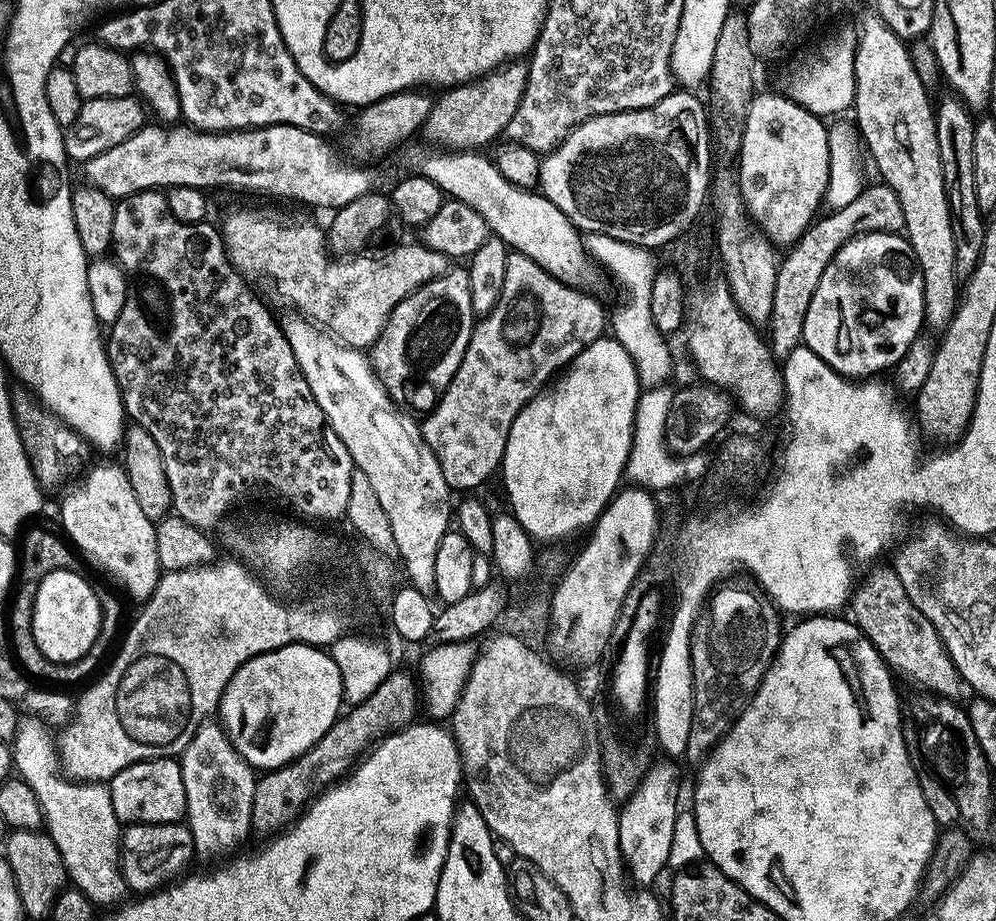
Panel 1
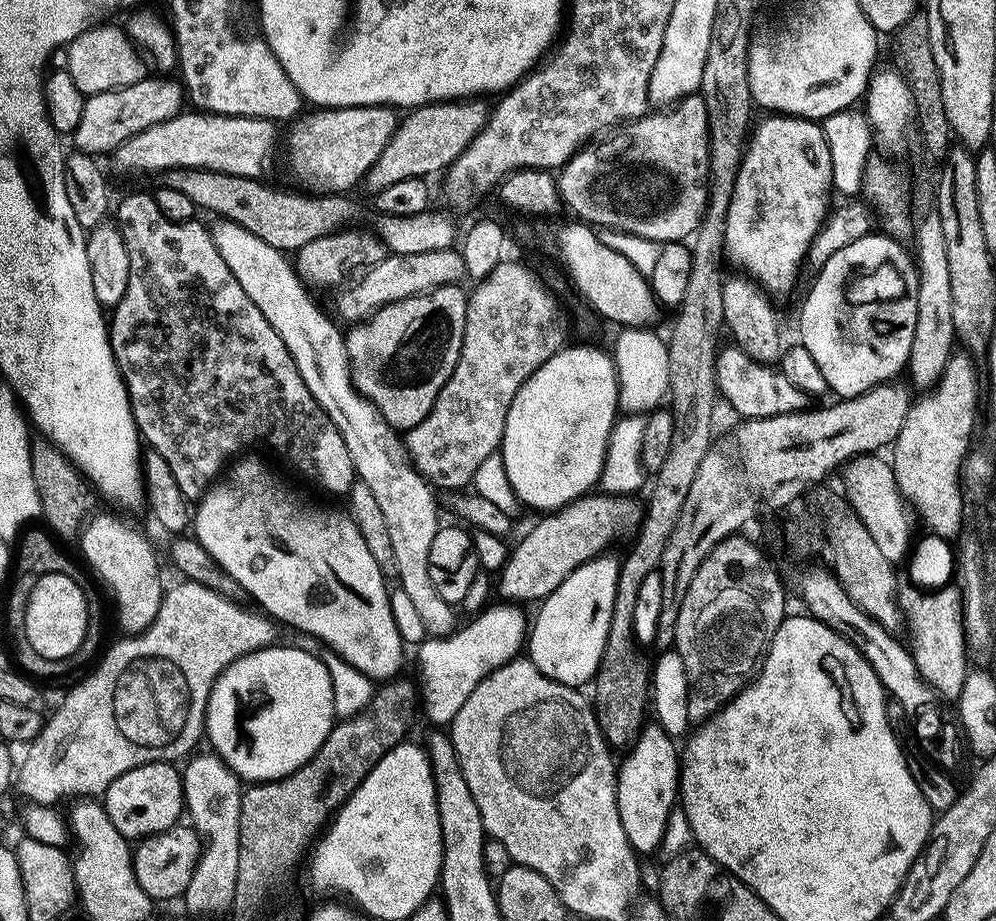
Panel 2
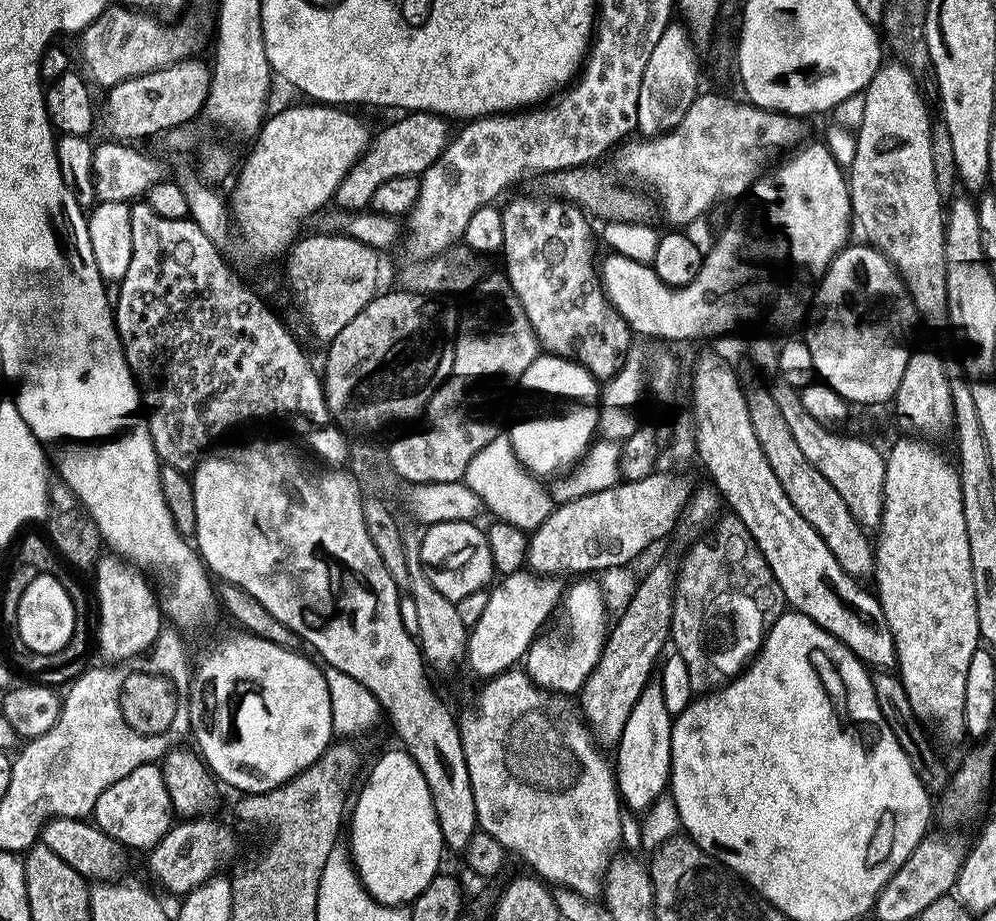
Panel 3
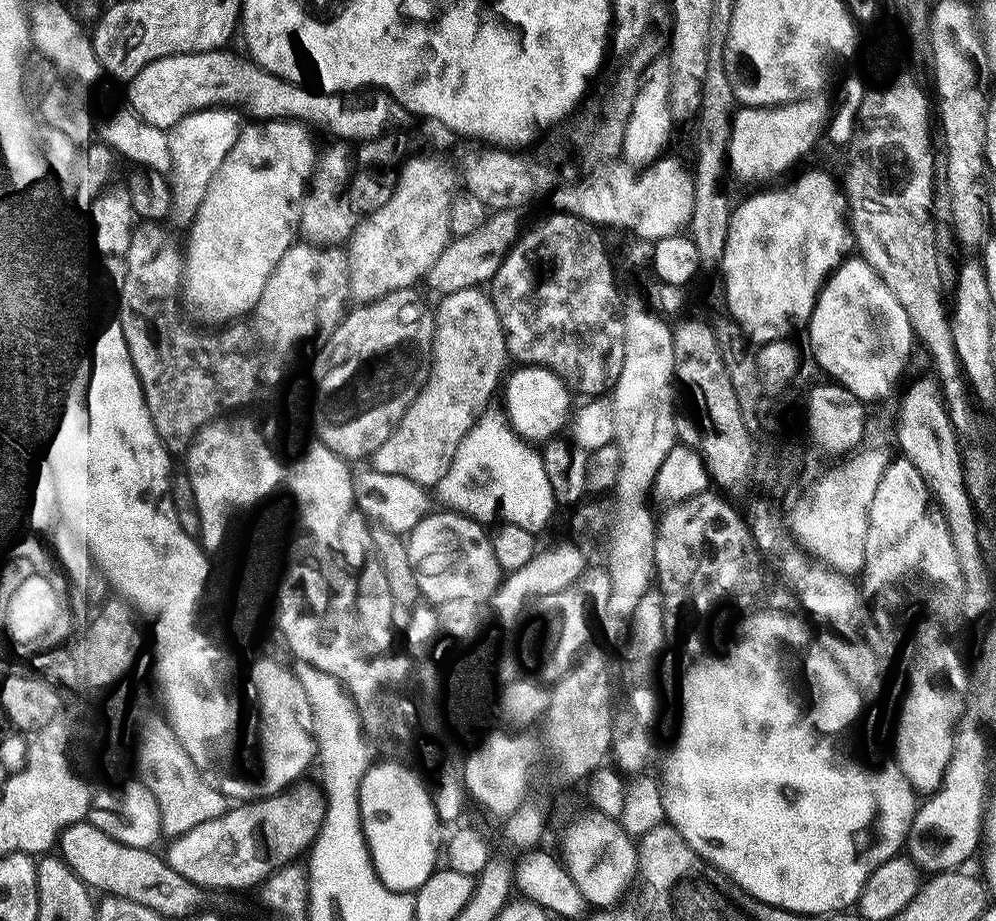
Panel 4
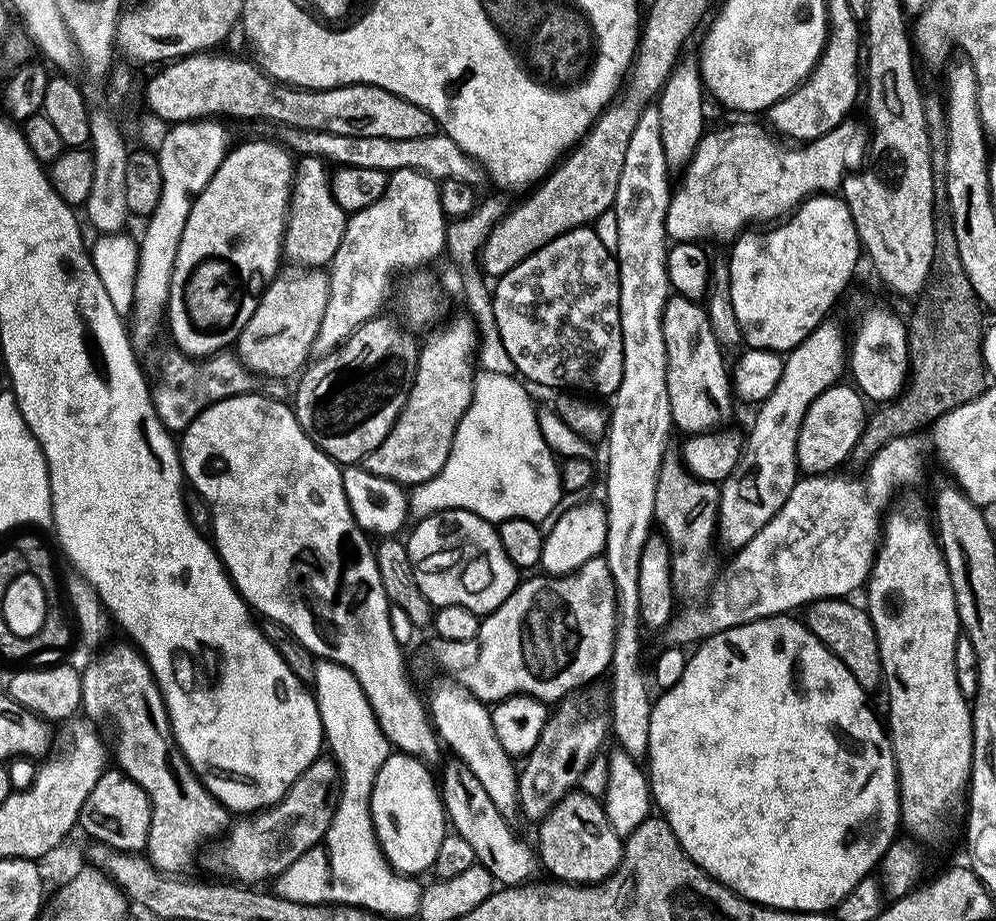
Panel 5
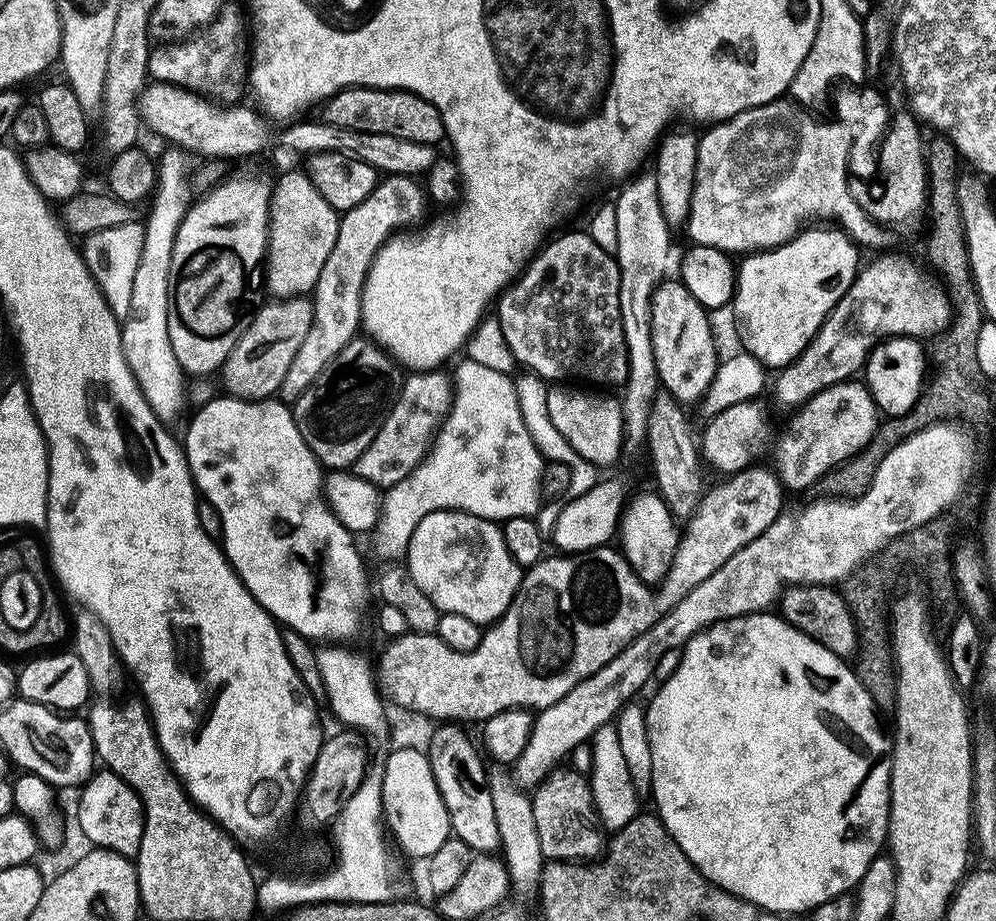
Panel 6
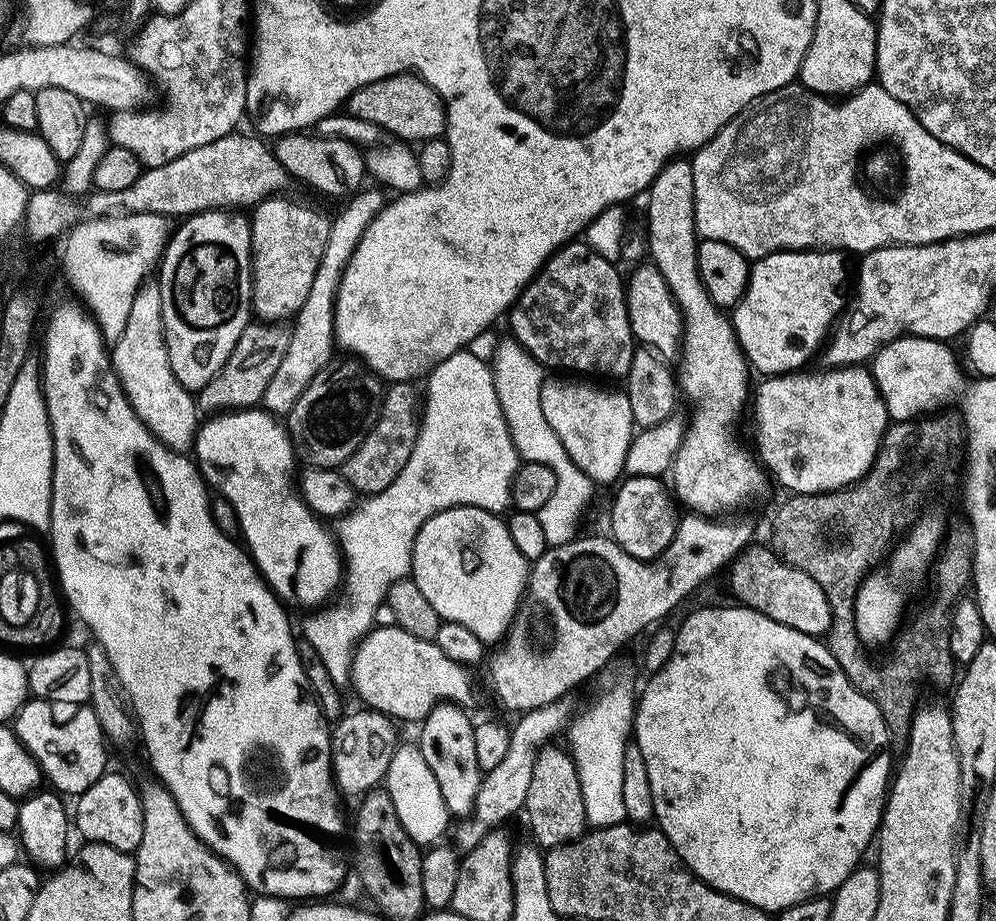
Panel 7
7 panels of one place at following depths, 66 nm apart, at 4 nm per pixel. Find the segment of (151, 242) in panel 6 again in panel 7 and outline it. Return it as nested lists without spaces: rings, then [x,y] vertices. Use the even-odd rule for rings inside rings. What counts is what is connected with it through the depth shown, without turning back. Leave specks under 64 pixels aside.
[[[148,282],[141,288],[134,300],[126,331],[114,345],[111,358],[113,372],[119,378],[140,421],[170,451],[191,453],[196,446],[196,434],[202,427],[202,415],[197,407],[197,397],[181,386],[170,365],[159,283]]]

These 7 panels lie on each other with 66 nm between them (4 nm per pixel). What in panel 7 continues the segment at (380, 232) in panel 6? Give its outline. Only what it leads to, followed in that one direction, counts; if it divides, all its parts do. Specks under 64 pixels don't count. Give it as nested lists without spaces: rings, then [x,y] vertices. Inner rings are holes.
[[[361,191],[350,201],[344,213],[332,220],[330,242],[326,246],[326,254],[322,258],[322,266],[318,270],[318,278],[314,278],[314,290],[310,290],[310,298],[306,298],[306,306],[302,306],[300,315],[295,317],[296,328],[291,331],[289,350],[282,366],[275,374],[273,382],[268,386],[264,396],[263,407],[278,418],[286,418],[293,412],[294,406],[302,395],[322,374],[324,369],[333,363],[332,355],[338,352],[336,343],[336,295],[340,292],[340,283],[349,262],[354,258],[358,246],[364,237],[364,231],[372,225],[376,217],[384,211],[386,199],[380,192]]]

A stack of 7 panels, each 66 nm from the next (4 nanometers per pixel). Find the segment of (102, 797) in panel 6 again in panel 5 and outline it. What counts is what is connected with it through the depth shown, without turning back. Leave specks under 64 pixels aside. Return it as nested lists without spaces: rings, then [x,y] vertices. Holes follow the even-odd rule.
[[[119,770],[105,771],[104,777],[94,786],[90,798],[86,798],[86,806],[82,806],[79,827],[89,836],[89,841],[105,844],[114,852],[131,852],[140,854],[147,849],[150,838],[150,822],[152,821],[152,803],[126,773]]]

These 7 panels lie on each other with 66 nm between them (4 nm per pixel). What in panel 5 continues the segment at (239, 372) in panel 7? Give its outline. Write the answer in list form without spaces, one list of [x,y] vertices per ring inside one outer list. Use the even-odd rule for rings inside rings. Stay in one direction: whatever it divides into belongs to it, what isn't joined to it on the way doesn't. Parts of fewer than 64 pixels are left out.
[[[298,270],[290,276],[277,277],[265,289],[260,297],[258,310],[246,326],[236,343],[236,355],[246,366],[251,374],[258,378],[284,380],[293,376],[297,377],[309,363],[308,358],[313,355],[313,344],[321,330],[322,321],[326,316],[329,306],[329,280],[328,275],[322,270]]]

